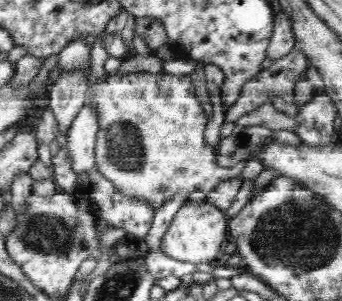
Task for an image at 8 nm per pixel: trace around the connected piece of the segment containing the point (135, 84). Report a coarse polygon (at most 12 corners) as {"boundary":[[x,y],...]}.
{"boundary":[[190,75],[87,76],[95,165],[155,212],[241,174],[216,163]]}

